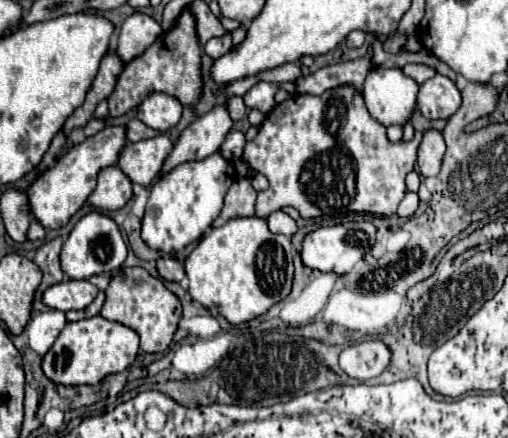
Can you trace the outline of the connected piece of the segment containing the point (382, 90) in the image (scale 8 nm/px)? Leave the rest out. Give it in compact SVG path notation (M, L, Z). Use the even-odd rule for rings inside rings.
M372 68L364 82L364 102L372 118L390 124L404 124L416 104L418 84L398 68Z

